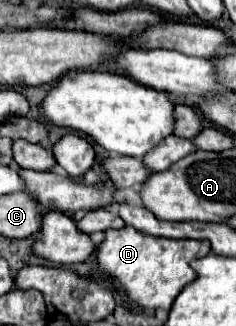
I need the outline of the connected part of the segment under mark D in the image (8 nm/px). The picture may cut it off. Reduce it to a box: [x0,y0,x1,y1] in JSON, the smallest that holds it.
[96,226,210,310]

